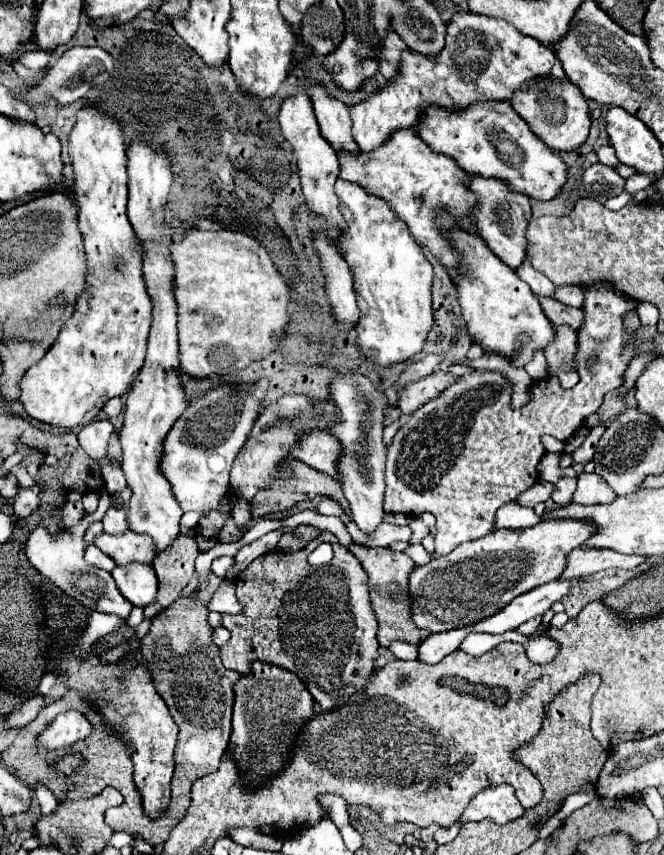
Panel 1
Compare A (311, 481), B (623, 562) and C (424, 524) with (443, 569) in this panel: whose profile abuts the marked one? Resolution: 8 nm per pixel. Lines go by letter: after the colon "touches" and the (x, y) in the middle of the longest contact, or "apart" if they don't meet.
A: apart
B: touches (566, 561)
C: apart

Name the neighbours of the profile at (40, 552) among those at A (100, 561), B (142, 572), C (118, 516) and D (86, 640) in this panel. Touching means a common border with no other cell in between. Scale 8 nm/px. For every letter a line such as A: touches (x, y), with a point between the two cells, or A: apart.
A: touches (93, 564)
B: touches (119, 589)
C: touches (108, 508)
D: touches (107, 613)

